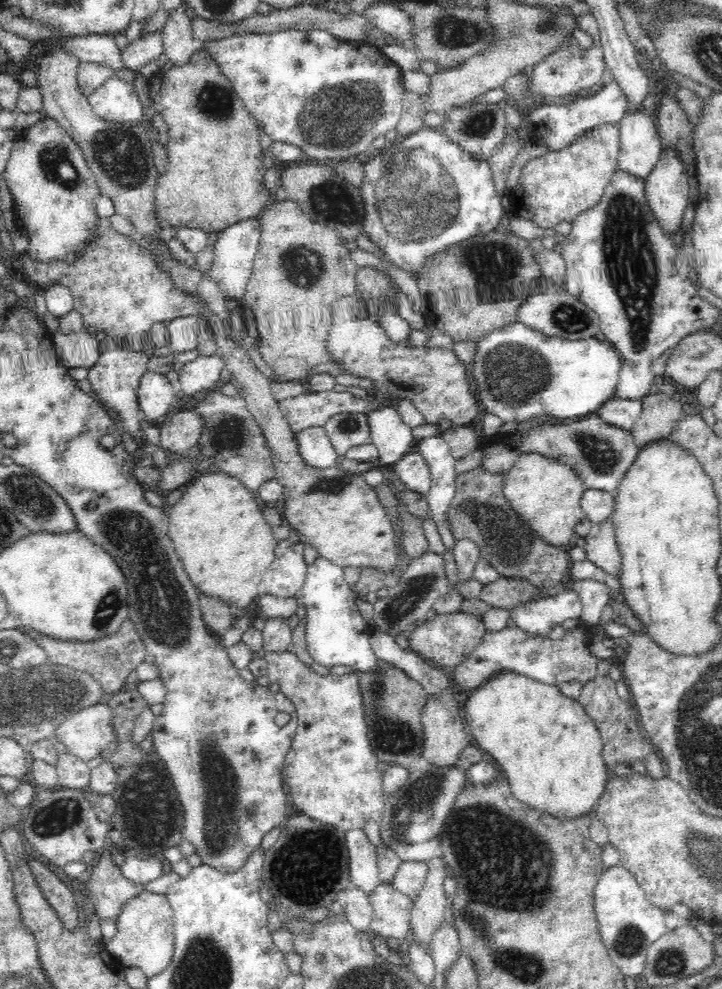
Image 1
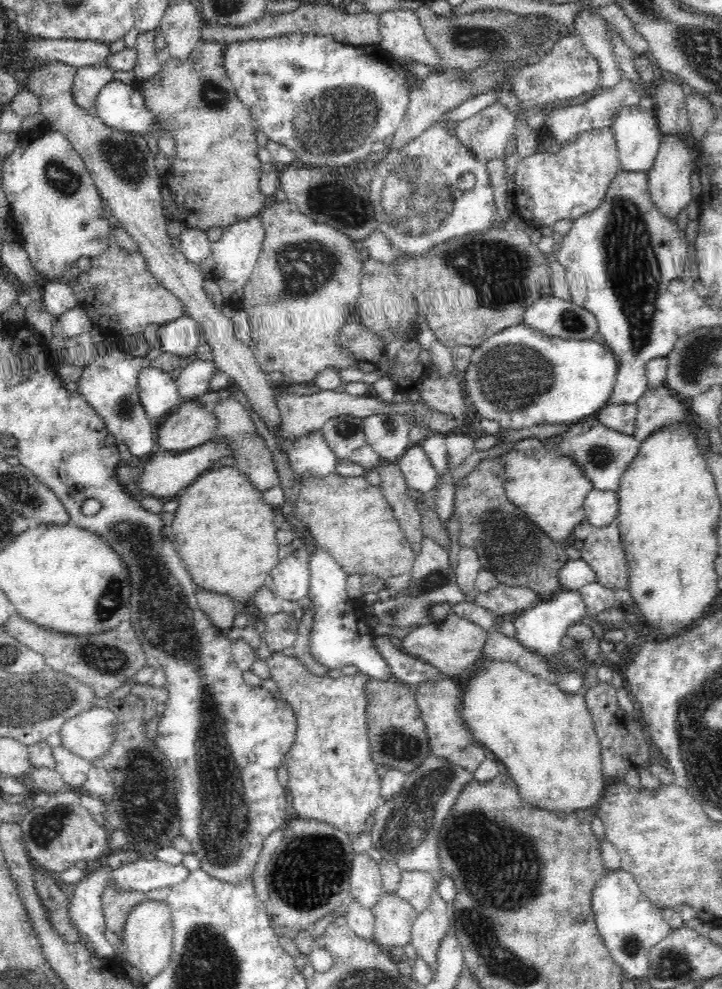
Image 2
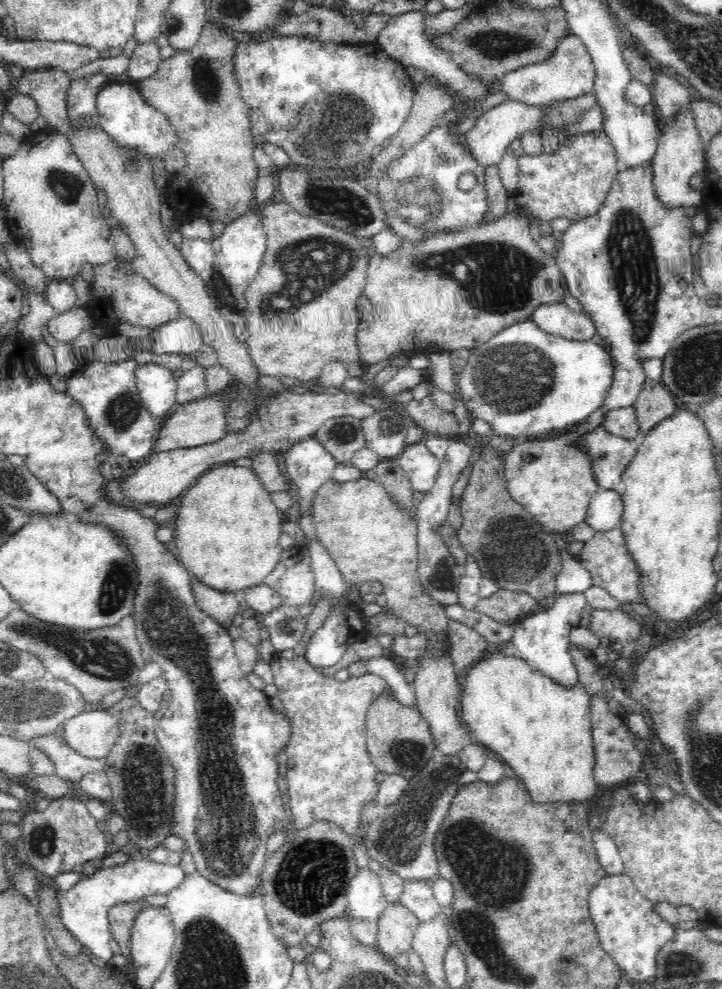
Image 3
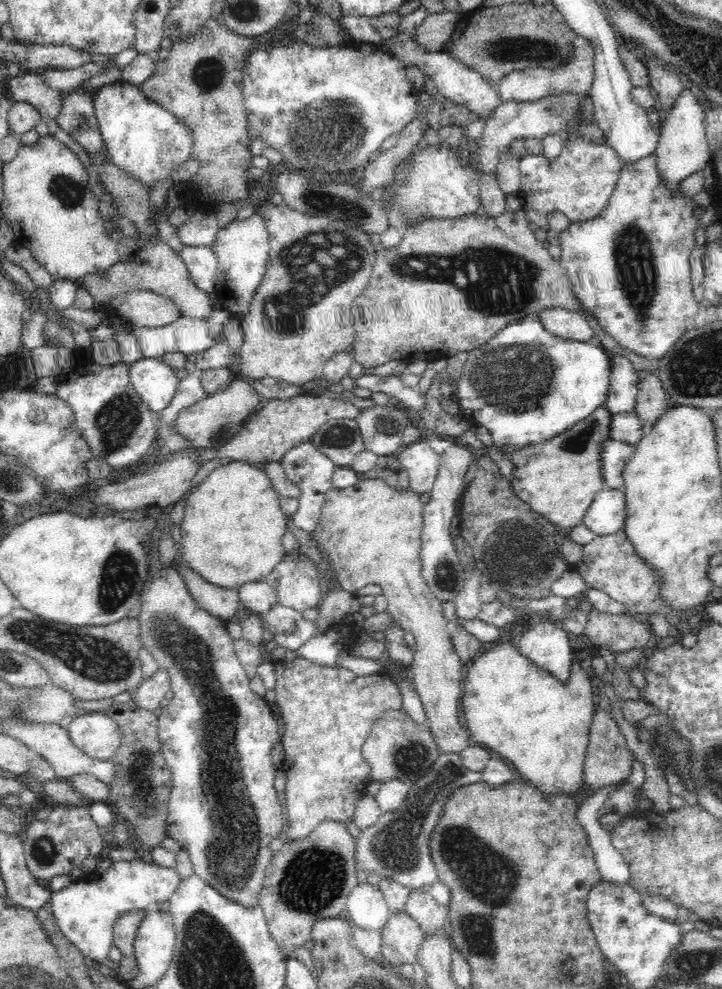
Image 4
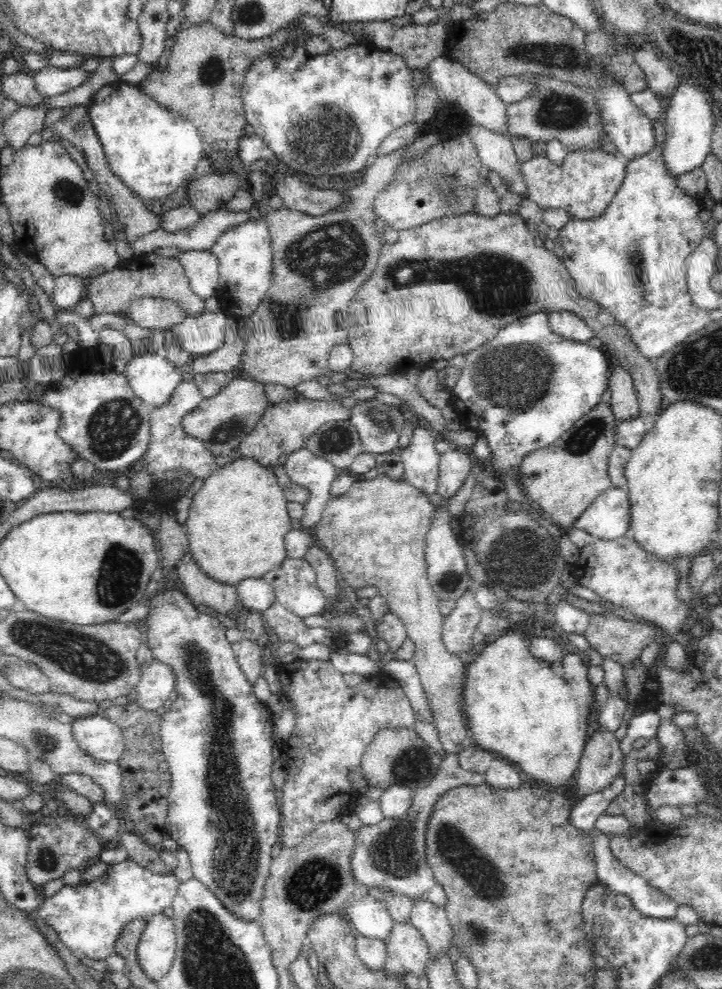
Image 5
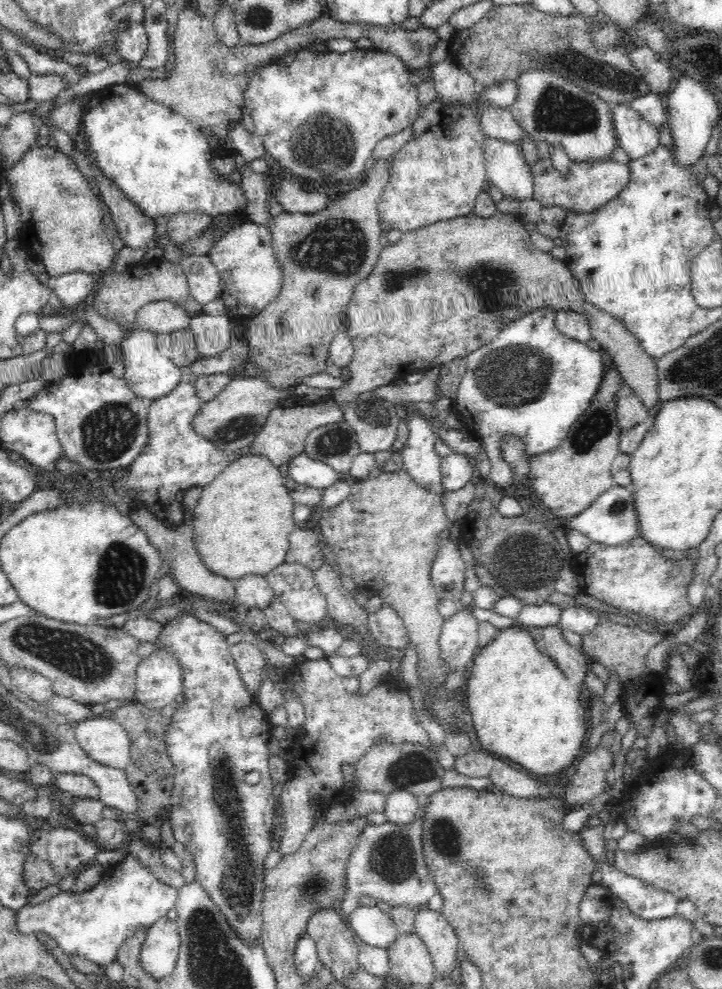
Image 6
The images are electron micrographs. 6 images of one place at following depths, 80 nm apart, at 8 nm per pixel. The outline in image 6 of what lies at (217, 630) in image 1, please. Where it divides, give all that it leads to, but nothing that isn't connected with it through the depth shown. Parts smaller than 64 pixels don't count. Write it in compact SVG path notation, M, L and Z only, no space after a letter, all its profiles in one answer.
M194 486L194 488L188 488L188 490L184 492L183 506L185 507L185 521L180 528L168 528L163 523L155 522L153 514L150 514L143 508L136 508L135 510L130 511L128 515L139 527L141 527L142 530L145 531L149 541L152 543L152 546L157 548L162 560L170 566L170 569L173 572L172 578L176 581L176 584L180 589L187 590L192 594L199 594L200 596L204 596L206 599L213 598L215 604L219 604L216 603L216 601L230 602L235 597L235 581L227 580L224 576L219 576L218 574L211 572L202 561L202 557L200 557L200 553L198 553L196 545L194 545L194 508L198 506L200 496L202 496L202 487Z

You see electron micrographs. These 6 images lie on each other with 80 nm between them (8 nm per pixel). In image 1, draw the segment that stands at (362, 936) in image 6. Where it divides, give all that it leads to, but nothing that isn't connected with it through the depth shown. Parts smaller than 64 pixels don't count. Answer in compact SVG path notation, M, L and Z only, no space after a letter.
M363 829L345 832L349 853L349 875L353 886L367 895L376 890L381 880L378 876L377 852Z

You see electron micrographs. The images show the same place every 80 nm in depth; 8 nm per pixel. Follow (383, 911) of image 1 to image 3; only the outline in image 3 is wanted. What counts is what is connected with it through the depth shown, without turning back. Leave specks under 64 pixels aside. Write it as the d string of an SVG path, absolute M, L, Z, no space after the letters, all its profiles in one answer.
M401 902L390 903L377 924L377 949L380 954L394 959L396 955L413 950L414 932L419 921Z

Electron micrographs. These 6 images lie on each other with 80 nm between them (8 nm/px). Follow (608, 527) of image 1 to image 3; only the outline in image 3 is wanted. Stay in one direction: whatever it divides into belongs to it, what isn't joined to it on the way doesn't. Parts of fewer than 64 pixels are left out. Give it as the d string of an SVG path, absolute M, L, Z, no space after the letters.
M620 527L612 528L606 532L595 532L594 536L584 543L578 559L584 569L590 573L592 586L607 590L629 612L631 612L631 608L628 607L631 604L642 604L642 601L639 601L639 584L637 584L640 573L636 569L634 560L631 560L630 553L627 552L626 539Z

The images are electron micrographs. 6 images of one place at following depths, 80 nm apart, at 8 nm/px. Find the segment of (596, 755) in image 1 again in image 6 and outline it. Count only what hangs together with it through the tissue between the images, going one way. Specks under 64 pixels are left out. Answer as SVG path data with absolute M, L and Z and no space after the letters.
M513 625L500 629L497 635L474 657L472 676L468 682L468 710L474 718L477 742L484 751L506 756L526 770L548 776L560 774L568 766L576 765L576 760L583 755L586 738L586 704L580 702L579 690L588 672L587 656L580 647L570 645L562 635L558 625L542 627L544 653L536 646L533 632L523 626Z

